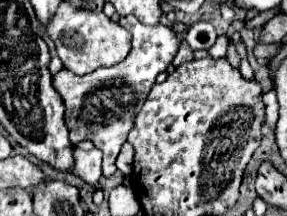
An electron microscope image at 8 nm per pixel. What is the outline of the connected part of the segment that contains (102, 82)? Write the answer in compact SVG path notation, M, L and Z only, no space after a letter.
M124 16L120 18L120 26L132 34L132 50L120 64L112 68L98 68L88 76L76 76L62 68L54 76L54 88L66 106L64 118L70 130L70 142L78 144L80 140L92 140L94 146L104 152L104 176L116 172L114 160L120 152L120 146L126 142L128 128L132 128L132 116L138 114L148 90L156 82L156 76L168 68L180 46L176 32L164 24L144 26L134 16Z

